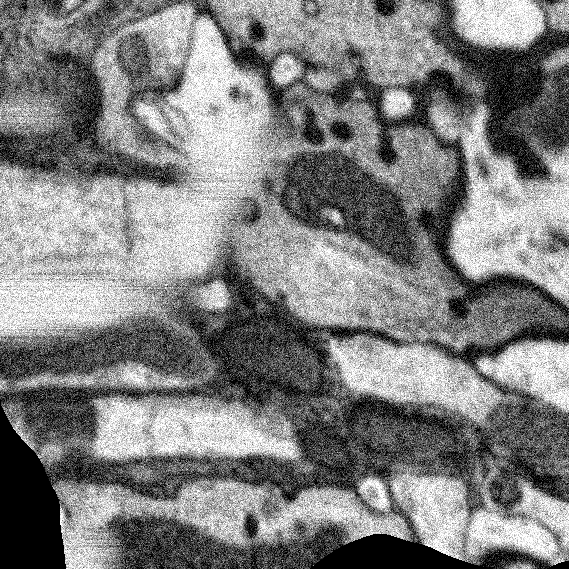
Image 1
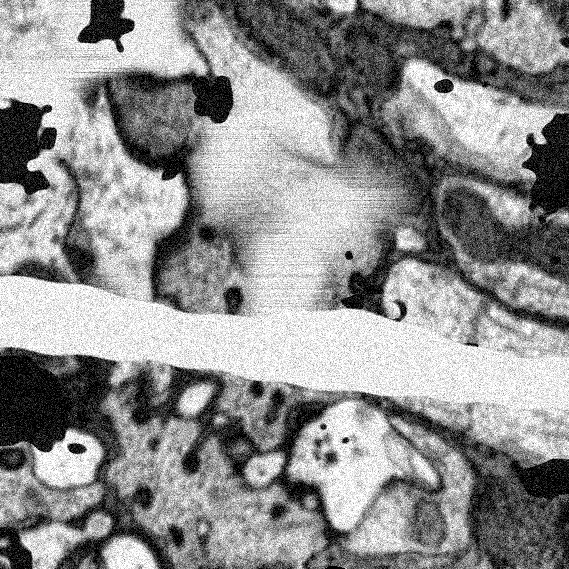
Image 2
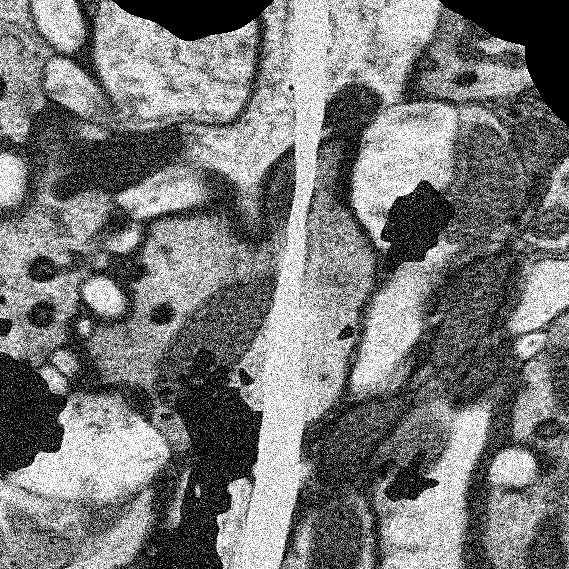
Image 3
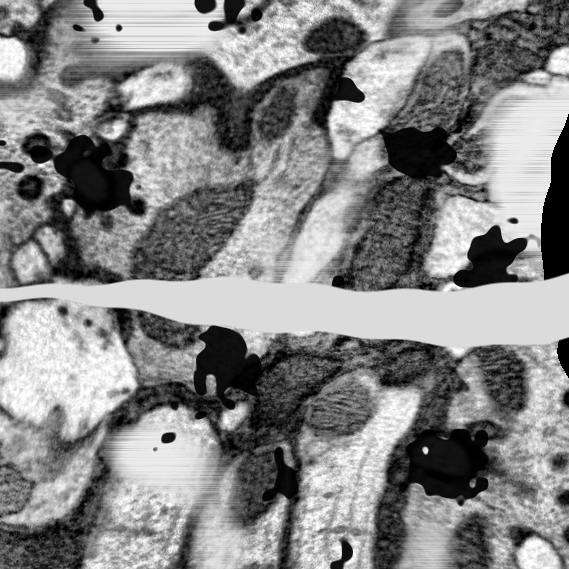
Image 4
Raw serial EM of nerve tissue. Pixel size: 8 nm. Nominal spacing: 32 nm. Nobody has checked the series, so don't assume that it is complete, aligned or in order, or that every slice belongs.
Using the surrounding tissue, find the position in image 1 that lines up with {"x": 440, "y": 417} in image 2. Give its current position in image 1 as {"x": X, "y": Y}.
{"x": 147, "y": 185}

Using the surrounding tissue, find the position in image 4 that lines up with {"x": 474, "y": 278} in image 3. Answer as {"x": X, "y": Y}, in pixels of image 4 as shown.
{"x": 392, "y": 200}

